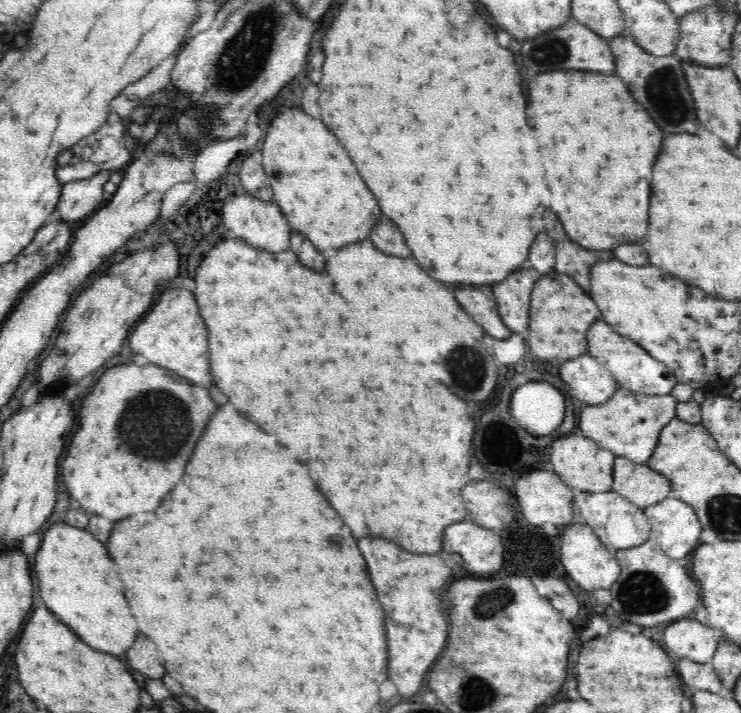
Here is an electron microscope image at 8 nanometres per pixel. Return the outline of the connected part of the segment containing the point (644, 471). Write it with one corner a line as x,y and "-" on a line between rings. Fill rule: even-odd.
621,456
614,459
613,477
611,490
642,509
673,495
670,482
663,474

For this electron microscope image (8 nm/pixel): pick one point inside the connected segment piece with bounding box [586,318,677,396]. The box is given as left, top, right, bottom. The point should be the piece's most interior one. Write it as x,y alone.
636,370

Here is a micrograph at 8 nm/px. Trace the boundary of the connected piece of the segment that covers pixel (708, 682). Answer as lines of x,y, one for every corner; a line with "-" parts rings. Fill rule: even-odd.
687,658
675,659
675,670
681,680
683,691
691,697
695,692
725,692
717,672
711,663
699,663

